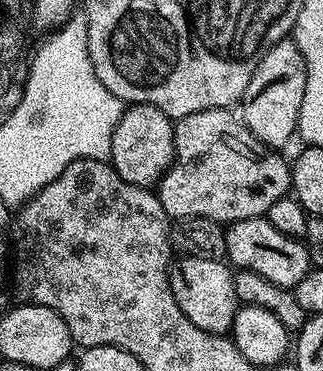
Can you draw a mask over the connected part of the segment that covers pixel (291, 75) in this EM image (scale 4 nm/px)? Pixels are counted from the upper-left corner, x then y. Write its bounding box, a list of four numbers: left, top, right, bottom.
[239,38,307,150]

